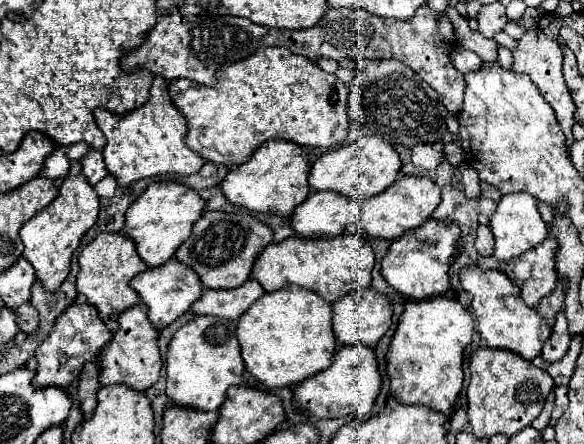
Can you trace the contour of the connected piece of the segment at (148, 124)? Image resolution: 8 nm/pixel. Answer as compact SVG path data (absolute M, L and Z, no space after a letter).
M154 77L150 99L136 111L124 115L112 115L110 111L104 109L94 111L94 121L98 123L100 131L106 135L106 147L102 151L106 159L106 167L122 187L138 179L146 179L162 173L192 175L198 173L200 167L204 165L204 159L186 145L186 133L188 133L186 119L174 107L166 87L168 87L166 79Z

